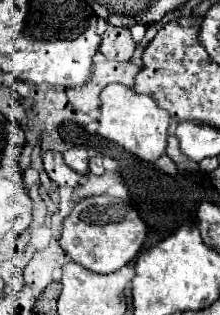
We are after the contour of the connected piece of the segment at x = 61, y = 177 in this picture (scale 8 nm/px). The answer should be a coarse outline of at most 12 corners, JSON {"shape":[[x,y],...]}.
{"shape":[[44,151],[48,177],[60,187],[82,183],[82,175],[66,165],[62,153]]}

